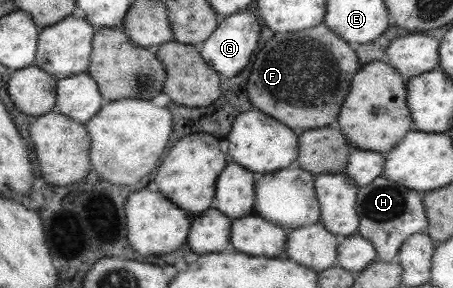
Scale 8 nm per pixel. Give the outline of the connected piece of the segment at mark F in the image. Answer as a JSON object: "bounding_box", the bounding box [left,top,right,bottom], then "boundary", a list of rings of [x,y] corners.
{"bounding_box":[246,22,361,131],"boundary":[[[323,22],[309,29],[274,34],[262,50],[254,54],[246,92],[250,107],[294,131],[328,127],[337,118],[348,92],[350,78],[361,68],[355,52]]]}

